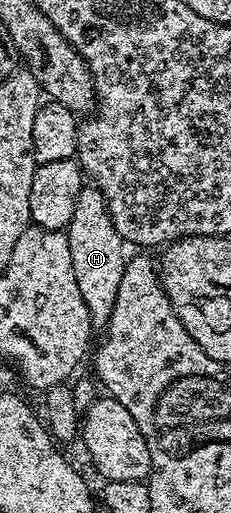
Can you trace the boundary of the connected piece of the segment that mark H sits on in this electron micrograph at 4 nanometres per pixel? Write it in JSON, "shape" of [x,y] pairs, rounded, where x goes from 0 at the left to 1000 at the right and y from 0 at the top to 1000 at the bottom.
{"shape":[[[364,361],[351,382],[333,382],[333,413],[281,450],[299,468],[299,491],[316,507],[316,538],[333,538],[333,561],[351,561],[351,585],[385,600],[398,637],[459,637],[506,585],[506,561],[524,554],[541,517],[541,474],[463,411],[455,382],[407,361]]]}

